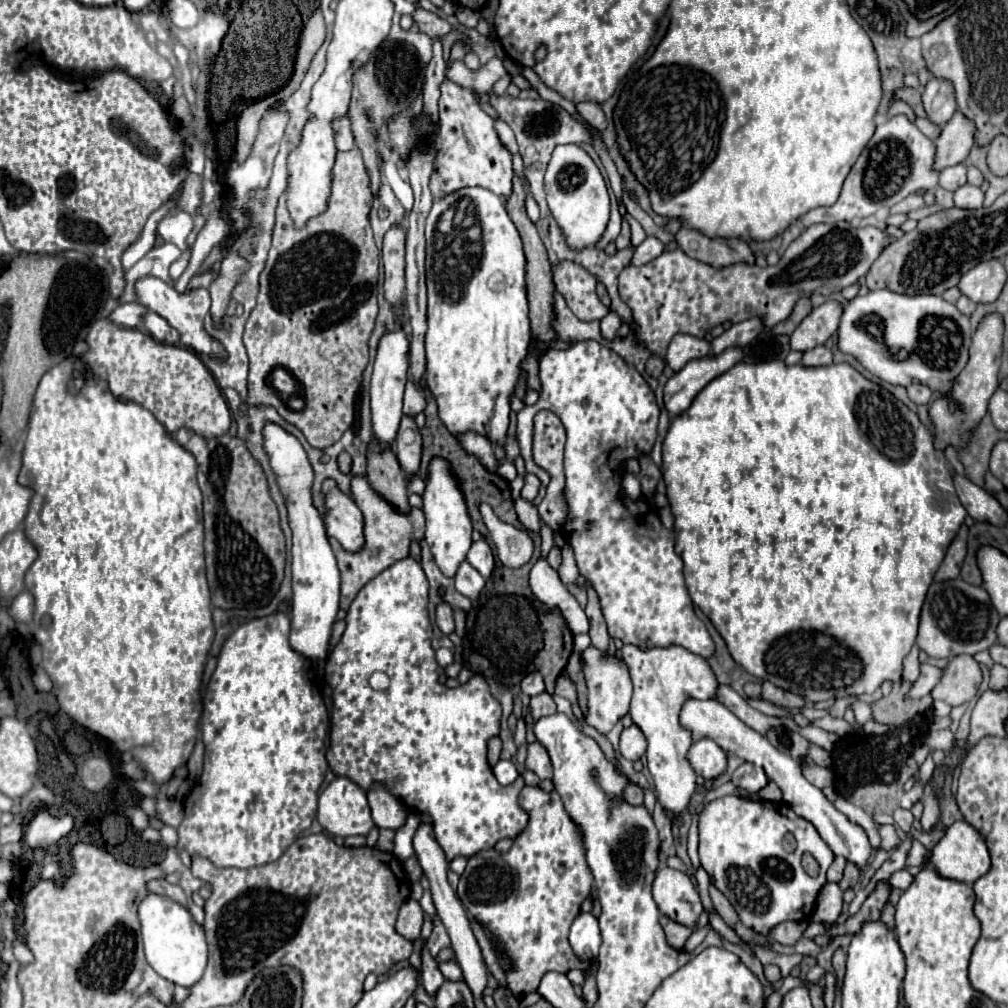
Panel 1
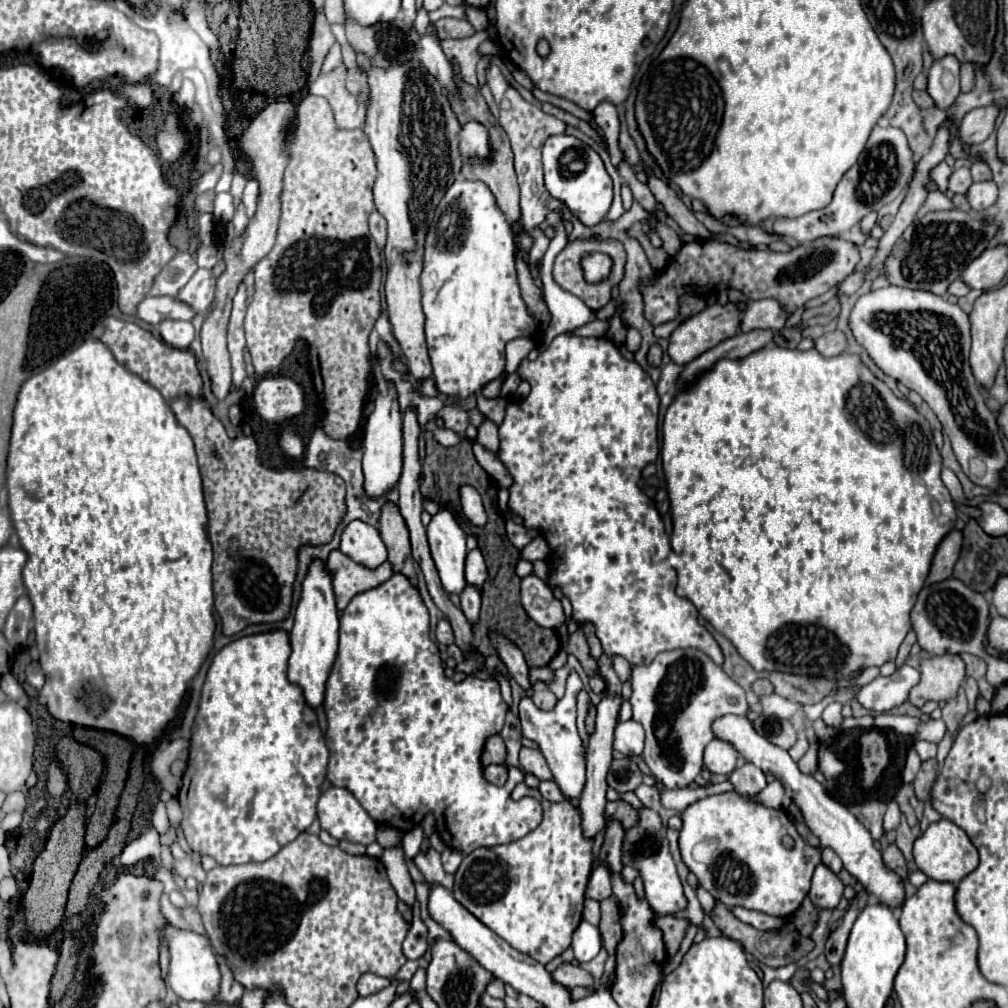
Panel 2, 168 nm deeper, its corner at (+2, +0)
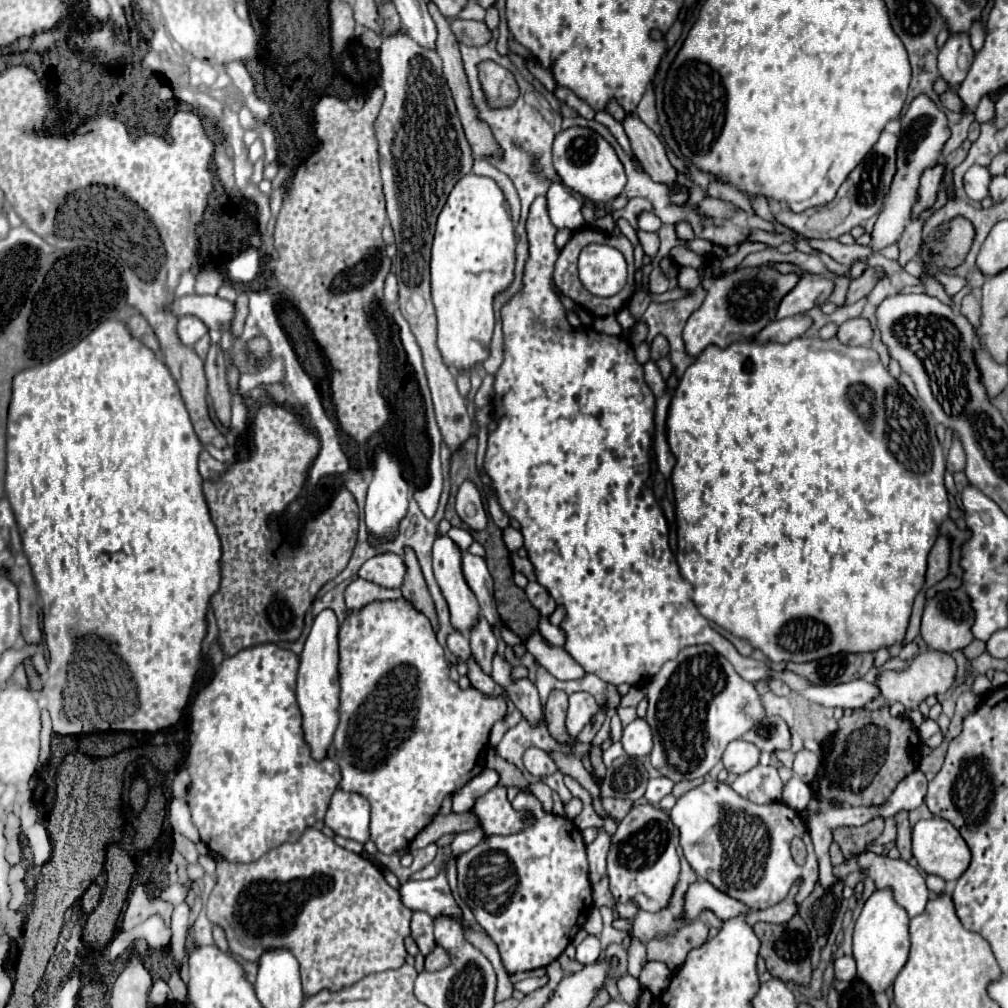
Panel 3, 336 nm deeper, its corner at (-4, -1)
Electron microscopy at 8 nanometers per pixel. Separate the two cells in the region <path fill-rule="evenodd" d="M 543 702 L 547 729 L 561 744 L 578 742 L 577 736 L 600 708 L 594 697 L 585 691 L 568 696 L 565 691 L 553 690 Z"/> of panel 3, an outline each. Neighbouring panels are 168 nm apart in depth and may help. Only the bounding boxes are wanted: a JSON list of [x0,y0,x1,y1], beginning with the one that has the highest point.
[[544,690,570,744],[565,691,600,744]]

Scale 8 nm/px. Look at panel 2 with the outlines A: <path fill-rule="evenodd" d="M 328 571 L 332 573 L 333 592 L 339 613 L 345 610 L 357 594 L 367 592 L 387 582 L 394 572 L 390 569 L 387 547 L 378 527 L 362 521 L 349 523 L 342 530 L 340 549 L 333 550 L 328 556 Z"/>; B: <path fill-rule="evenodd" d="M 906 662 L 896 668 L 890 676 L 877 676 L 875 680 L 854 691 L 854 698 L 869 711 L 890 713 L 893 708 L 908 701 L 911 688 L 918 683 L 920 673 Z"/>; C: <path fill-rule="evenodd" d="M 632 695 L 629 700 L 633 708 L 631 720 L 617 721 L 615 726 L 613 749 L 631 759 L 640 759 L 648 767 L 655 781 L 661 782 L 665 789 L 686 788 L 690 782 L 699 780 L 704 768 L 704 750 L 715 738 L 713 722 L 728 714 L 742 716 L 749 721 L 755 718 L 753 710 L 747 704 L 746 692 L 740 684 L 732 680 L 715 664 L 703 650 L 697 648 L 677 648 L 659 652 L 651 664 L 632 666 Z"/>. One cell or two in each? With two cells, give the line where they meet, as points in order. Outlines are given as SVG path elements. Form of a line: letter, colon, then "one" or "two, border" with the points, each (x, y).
A: two, border (339, 550), (366, 568), (376, 568), (387, 561)
B: one
C: two, border (632, 719), (642, 727), (645, 734), (640, 758)

